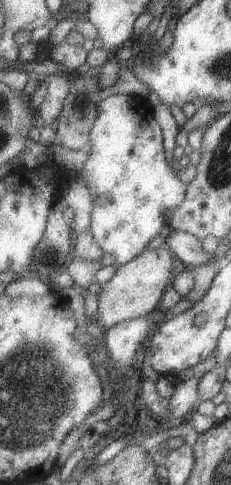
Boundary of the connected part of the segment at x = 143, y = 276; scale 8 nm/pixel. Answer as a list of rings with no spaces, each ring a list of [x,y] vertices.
[[[166,247],[154,250],[145,249],[136,257],[119,266],[115,274],[101,285],[98,296],[98,307],[94,319],[100,320],[104,329],[108,329],[115,323],[130,321],[137,317],[149,314],[156,307],[166,288],[172,279],[170,270],[173,255]]]

